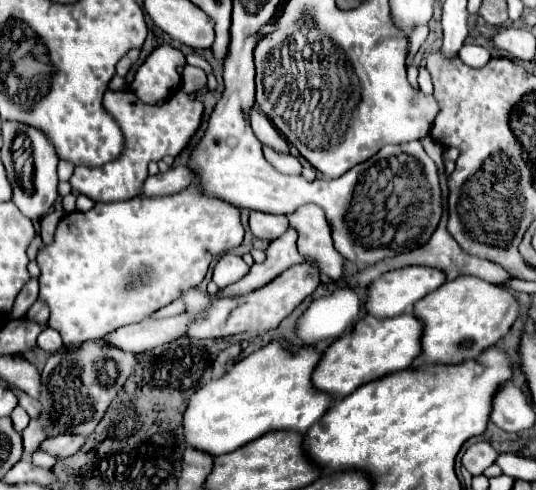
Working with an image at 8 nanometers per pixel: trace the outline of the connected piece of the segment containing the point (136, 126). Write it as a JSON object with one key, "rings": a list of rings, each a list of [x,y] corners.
{"rings":[[[176,89],[160,105],[146,105],[132,91],[106,91],[104,107],[118,121],[126,139],[126,149],[118,161],[112,161],[106,167],[76,167],[70,179],[70,185],[94,203],[114,203],[138,197],[149,175],[148,163],[160,161],[164,155],[180,155],[180,151],[186,149],[190,139],[196,135],[204,115],[204,105],[198,99],[190,99],[188,93],[180,89]]]}

